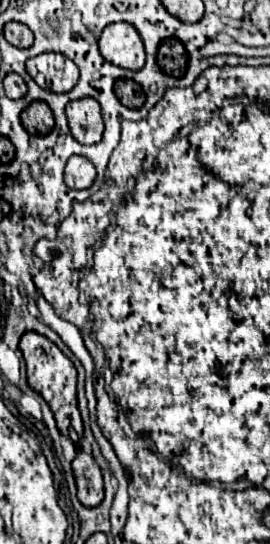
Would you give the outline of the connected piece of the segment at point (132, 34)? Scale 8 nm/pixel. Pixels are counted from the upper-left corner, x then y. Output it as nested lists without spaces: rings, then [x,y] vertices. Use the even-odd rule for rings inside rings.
[[[112,23],[108,25],[100,39],[102,57],[122,69],[140,71],[144,67],[144,45],[136,29],[128,23]]]

